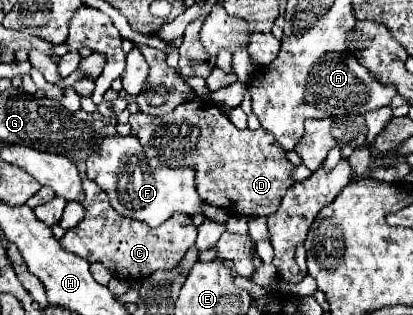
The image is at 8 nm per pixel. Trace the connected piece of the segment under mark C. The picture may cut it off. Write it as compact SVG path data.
M83 180L83 190L85 218L75 228L67 230L59 244L69 252L79 254L87 262L103 262L103 266L109 268L121 280L141 282L157 270L175 270L185 252L195 244L197 226L187 214L177 212L161 226L149 228L143 222L117 214L109 204L107 194L93 180Z

